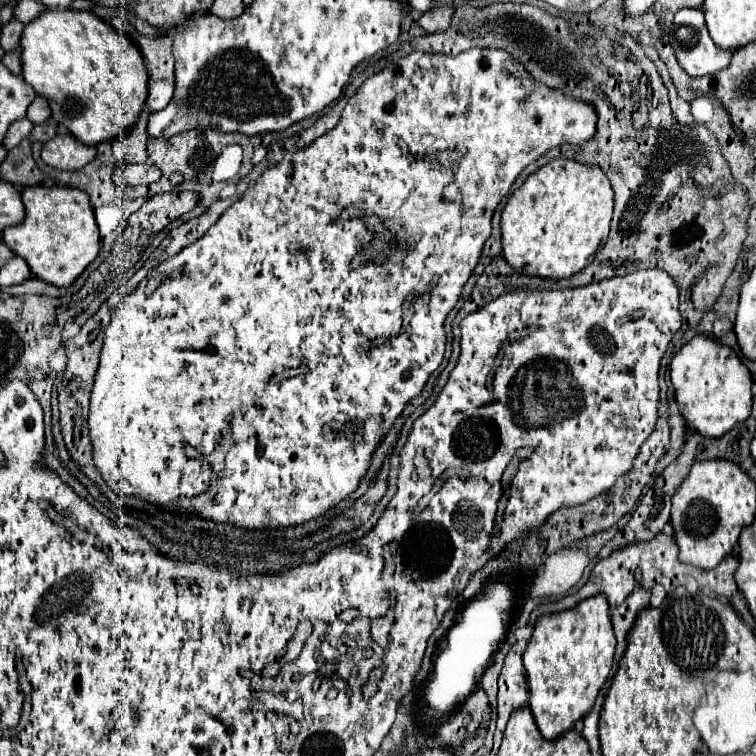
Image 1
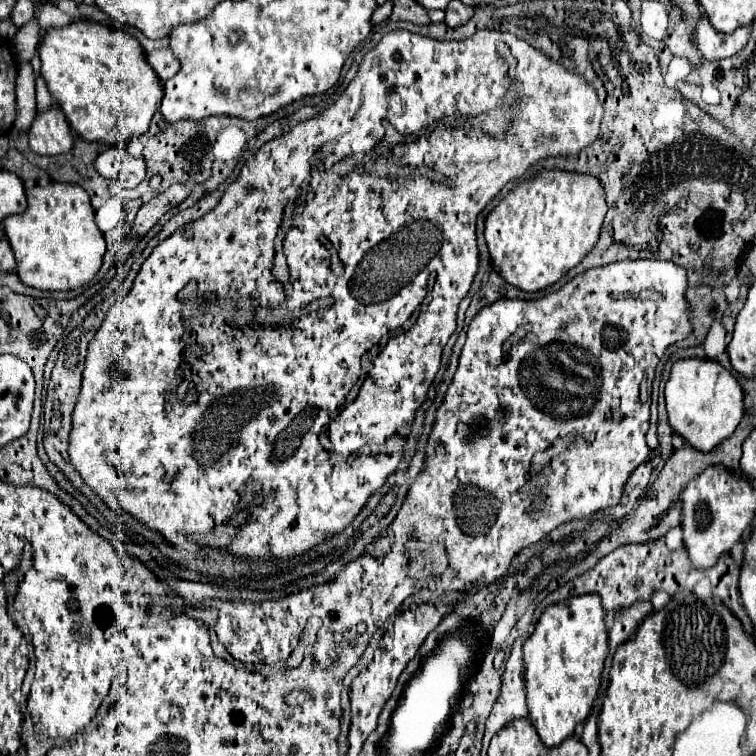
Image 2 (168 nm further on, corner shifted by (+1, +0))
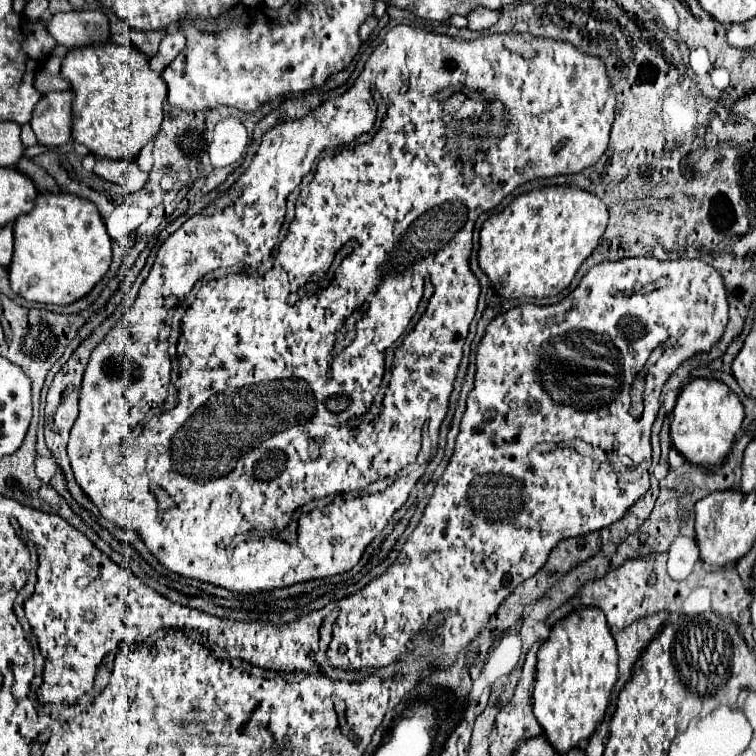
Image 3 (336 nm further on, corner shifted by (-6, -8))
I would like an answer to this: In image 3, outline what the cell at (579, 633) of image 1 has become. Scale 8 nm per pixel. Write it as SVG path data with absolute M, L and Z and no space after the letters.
M581 607L551 629L551 637L537 653L533 713L555 751L567 753L577 747L579 741L589 739L603 721L617 681L617 661L619 655L613 635L599 607Z

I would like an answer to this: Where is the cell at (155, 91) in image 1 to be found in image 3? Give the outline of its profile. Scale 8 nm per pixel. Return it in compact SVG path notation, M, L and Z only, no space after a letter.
M173 27L173 29L167 31L167 35L163 37L163 41L161 41L161 45L159 45L159 53L161 53L167 61L173 61L173 59L185 49L185 43L187 43L187 39L185 39L183 31L179 31L177 27Z

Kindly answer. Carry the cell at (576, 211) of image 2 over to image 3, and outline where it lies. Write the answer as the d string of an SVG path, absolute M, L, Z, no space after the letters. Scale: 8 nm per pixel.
M543 187L531 193L517 195L503 211L491 215L479 233L477 261L483 273L489 277L497 295L517 299L517 297L553 297L559 295L575 277L579 265L593 253L605 233L609 213L605 203L593 193L577 187Z

